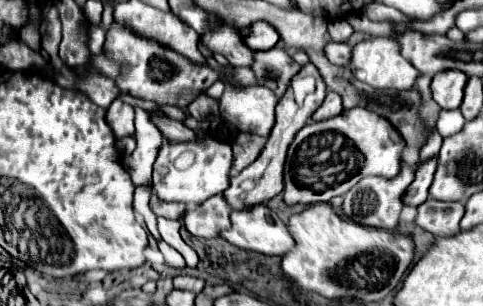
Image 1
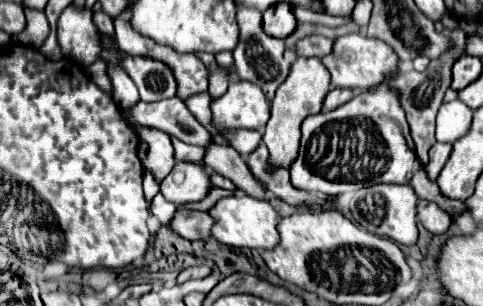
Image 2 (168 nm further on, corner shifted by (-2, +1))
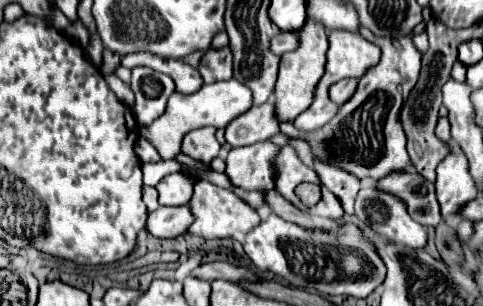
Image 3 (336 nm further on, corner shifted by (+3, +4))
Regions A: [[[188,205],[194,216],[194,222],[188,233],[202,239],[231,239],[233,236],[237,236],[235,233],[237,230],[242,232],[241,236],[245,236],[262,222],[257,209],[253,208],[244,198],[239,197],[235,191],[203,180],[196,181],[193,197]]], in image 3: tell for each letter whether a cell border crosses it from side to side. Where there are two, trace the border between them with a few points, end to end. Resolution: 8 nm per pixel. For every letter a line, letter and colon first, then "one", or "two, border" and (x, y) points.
A: one

